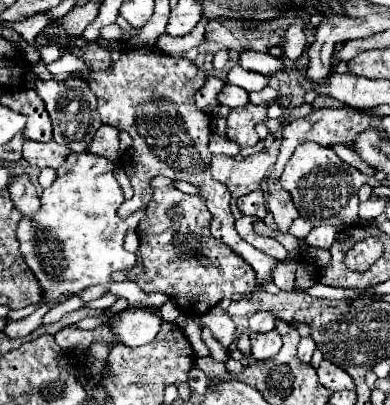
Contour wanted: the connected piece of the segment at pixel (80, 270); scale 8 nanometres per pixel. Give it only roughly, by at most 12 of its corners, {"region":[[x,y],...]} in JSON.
{"region":[[70,153],[40,209],[18,221],[42,299],[108,285],[132,305],[163,293],[114,283],[136,263],[114,165]]}

